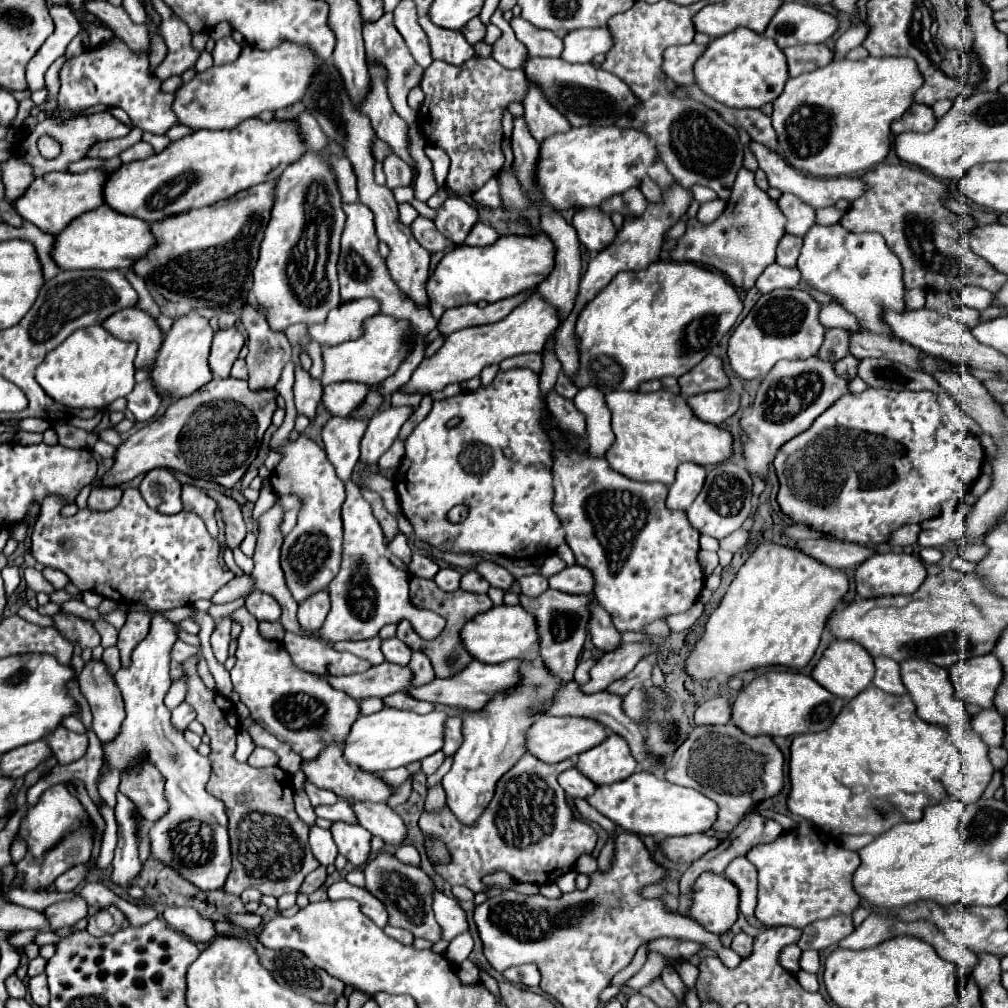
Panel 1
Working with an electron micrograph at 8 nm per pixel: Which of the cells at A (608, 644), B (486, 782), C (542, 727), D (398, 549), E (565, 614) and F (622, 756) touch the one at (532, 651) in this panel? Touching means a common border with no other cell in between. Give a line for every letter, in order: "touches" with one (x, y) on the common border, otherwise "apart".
A: apart
B: touches (530, 659)
C: apart
D: apart
E: touches (536, 627)
F: apart

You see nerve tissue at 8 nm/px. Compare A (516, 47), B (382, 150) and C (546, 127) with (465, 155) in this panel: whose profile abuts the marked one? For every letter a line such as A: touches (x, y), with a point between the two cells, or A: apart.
A: touches (505, 67)
B: apart
C: touches (526, 91)

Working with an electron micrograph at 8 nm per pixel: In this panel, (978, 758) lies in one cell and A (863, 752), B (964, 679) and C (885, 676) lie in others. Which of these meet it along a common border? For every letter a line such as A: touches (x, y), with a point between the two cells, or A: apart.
A: touches (947, 738)
B: touches (960, 699)
C: touches (902, 678)

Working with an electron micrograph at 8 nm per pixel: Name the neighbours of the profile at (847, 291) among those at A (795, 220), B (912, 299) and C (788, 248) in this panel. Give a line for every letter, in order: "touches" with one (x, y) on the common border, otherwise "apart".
A: touches (808, 229)
B: touches (904, 300)
C: touches (800, 251)

